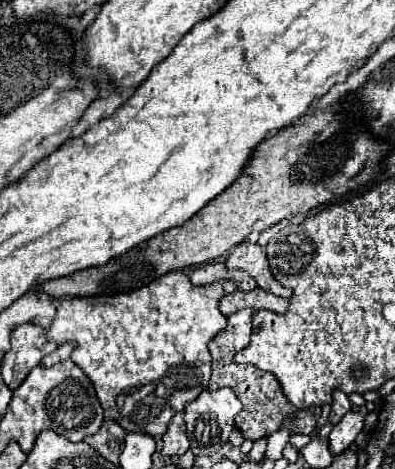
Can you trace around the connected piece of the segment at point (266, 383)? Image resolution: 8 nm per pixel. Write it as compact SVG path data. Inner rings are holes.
M239 310L237 314L231 314L227 320L227 326L209 342L209 352L213 358L213 374L211 374L211 382L209 382L211 390L229 386L229 388L233 388L237 398L243 402L243 410L237 416L237 428L243 432L245 438L257 440L257 438L269 436L271 432L275 432L281 426L285 416L296 418L295 432L297 434L311 434L321 415L321 407L312 406L306 410L293 410L293 406L289 404L289 400L285 398L285 394L281 390L281 384L277 382L277 378L273 374L263 372L253 364L235 364L233 362L235 352L251 342L251 318L253 318L253 310Z

